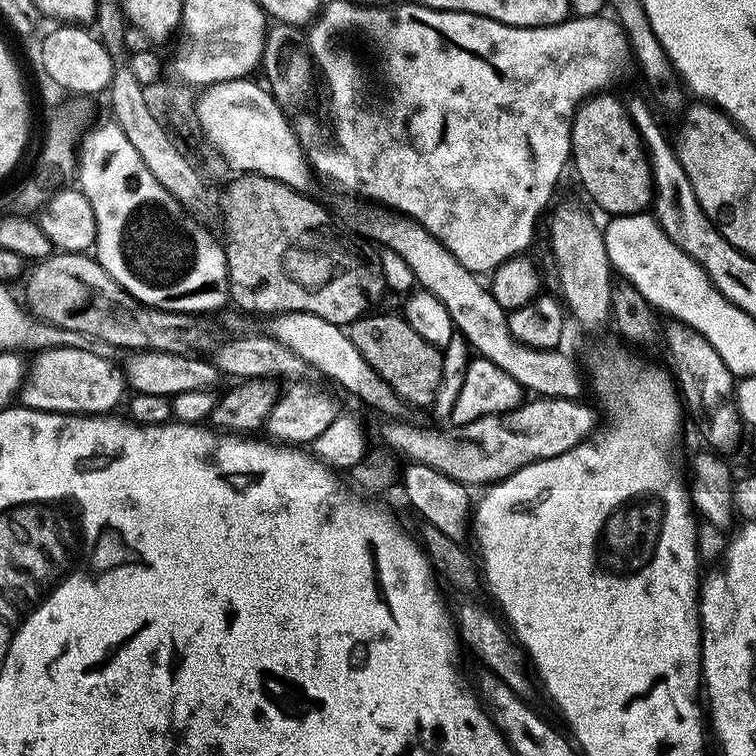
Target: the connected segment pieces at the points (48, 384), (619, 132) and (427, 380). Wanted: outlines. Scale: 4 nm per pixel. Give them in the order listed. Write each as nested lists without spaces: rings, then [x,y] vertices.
[[[45,347],[36,356],[36,362],[31,364],[29,374],[18,394],[18,400],[25,408],[33,408],[39,412],[66,412],[78,416],[99,416],[111,413],[125,399],[126,376],[108,361],[107,355],[90,354],[86,350],[77,348]]]
[[[597,94],[588,97],[575,109],[572,118],[572,147],[570,160],[576,164],[576,176],[588,196],[609,217],[632,216],[635,212],[645,211],[653,203],[652,166],[648,162],[648,153],[640,138],[640,131],[628,116],[625,101],[615,100],[609,94]]]
[[[365,314],[350,325],[348,337],[358,348],[358,354],[374,368],[377,374],[397,393],[406,405],[427,409],[434,402],[435,390],[442,377],[443,351],[421,338],[404,321],[403,315],[372,316]]]

